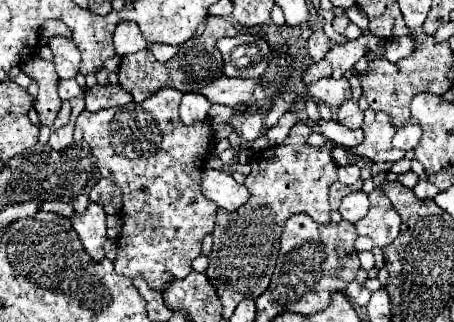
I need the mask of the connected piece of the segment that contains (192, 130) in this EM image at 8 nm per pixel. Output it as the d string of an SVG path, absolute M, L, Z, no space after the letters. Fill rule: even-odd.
M160 89L154 97L142 103L130 103L124 107L102 109L96 113L82 111L76 119L76 127L84 131L84 141L92 147L92 155L98 161L102 177L114 181L122 195L122 231L120 245L114 259L116 273L124 277L142 275L152 289L162 291L172 279L184 279L192 271L192 261L202 253L202 239L212 233L216 223L218 205L208 201L200 189L200 171L210 157L210 145L214 139L210 121L184 125L178 117L180 91Z

